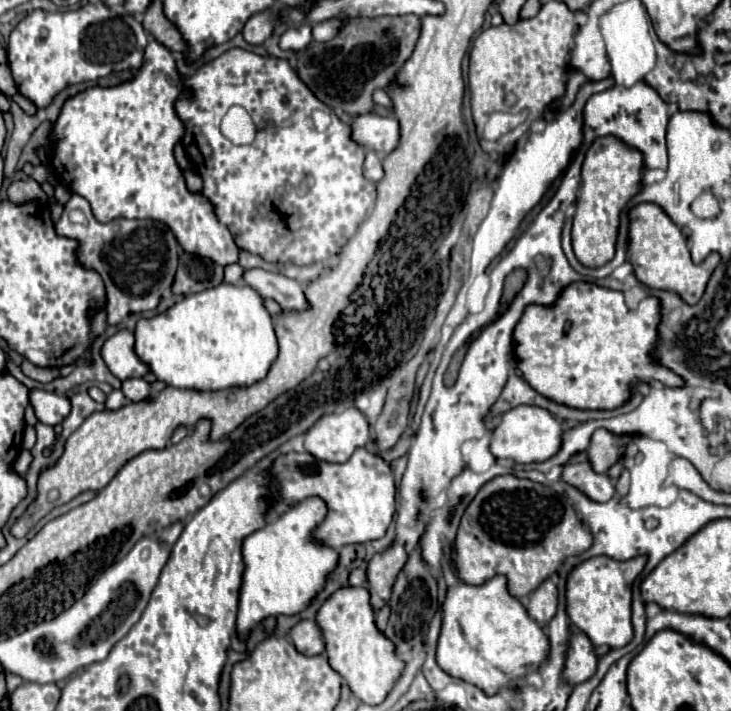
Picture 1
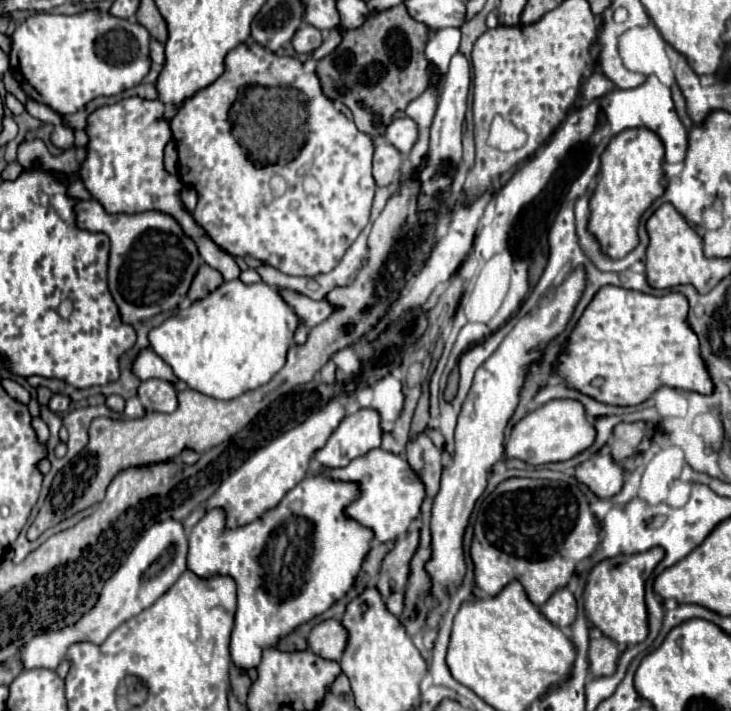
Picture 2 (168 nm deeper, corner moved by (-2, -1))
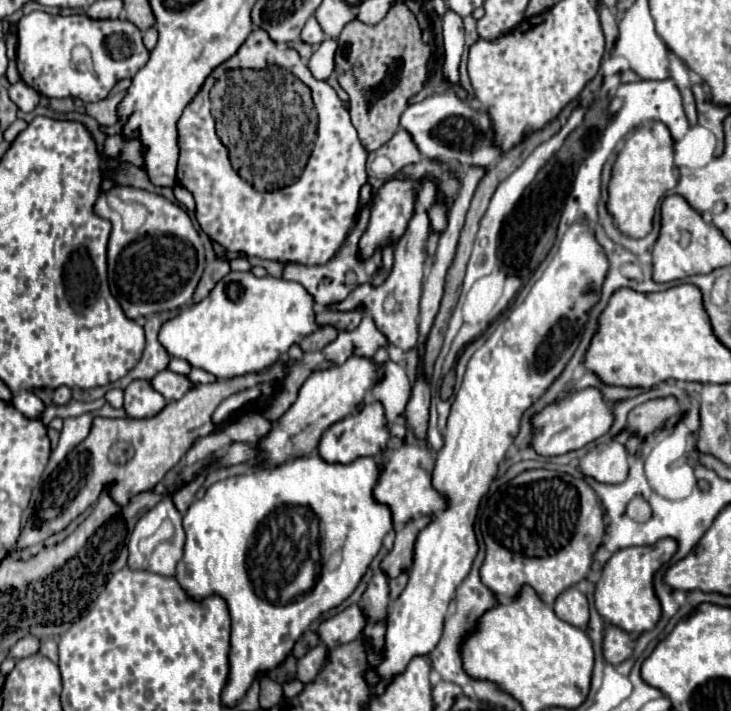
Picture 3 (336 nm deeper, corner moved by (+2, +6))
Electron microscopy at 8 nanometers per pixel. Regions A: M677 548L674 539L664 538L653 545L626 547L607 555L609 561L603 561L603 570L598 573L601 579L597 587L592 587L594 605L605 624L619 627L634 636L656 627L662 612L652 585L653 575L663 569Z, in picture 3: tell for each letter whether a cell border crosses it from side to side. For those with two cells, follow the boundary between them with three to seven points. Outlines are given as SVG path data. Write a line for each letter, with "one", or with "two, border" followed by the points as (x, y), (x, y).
A: one

